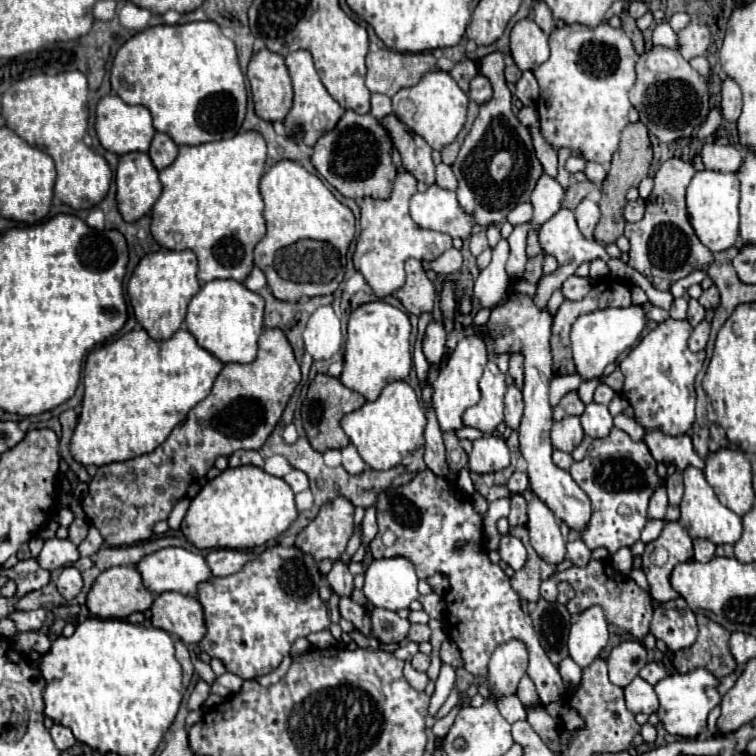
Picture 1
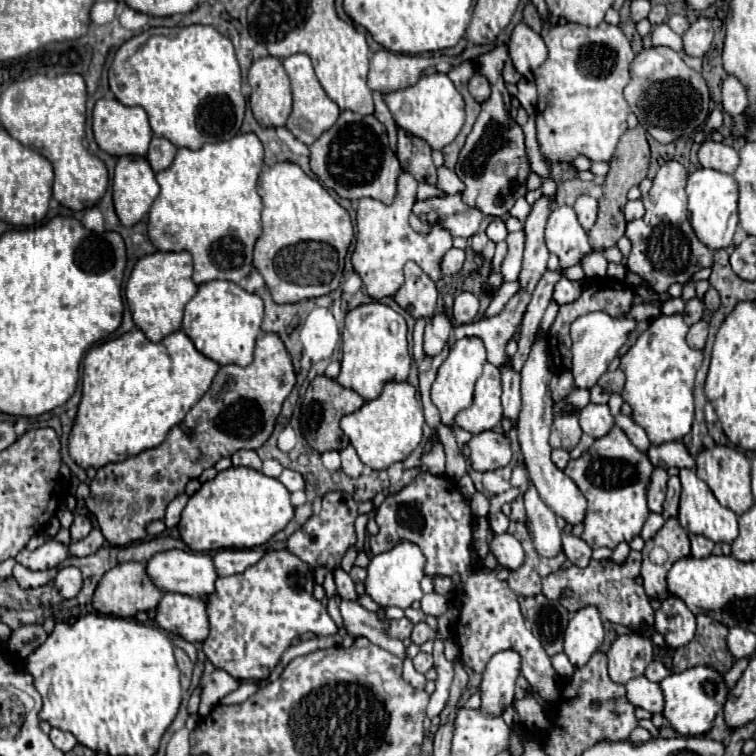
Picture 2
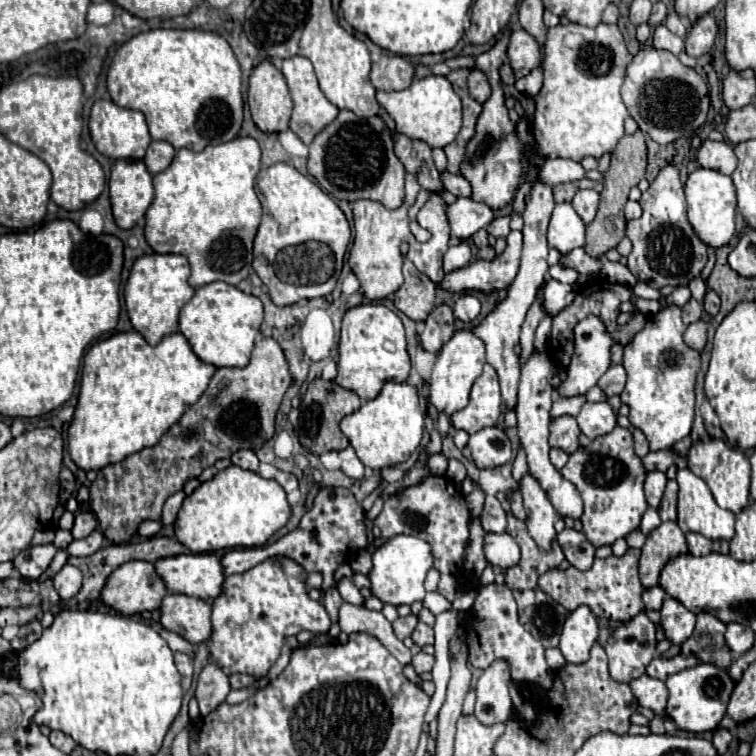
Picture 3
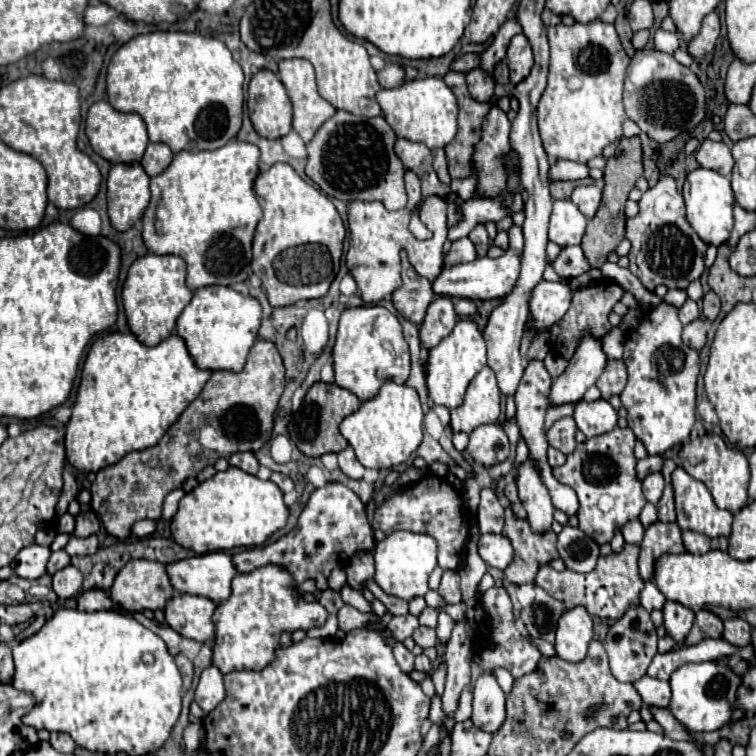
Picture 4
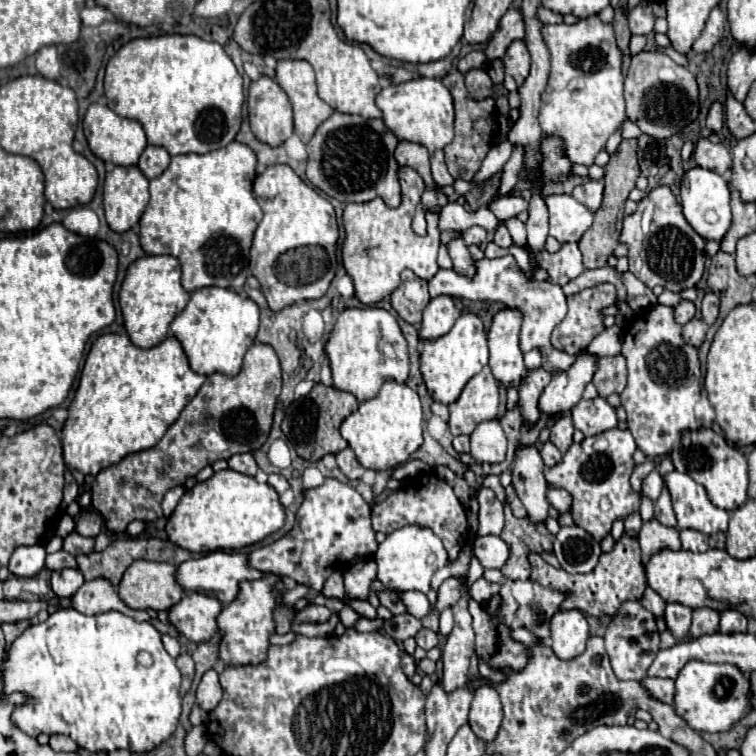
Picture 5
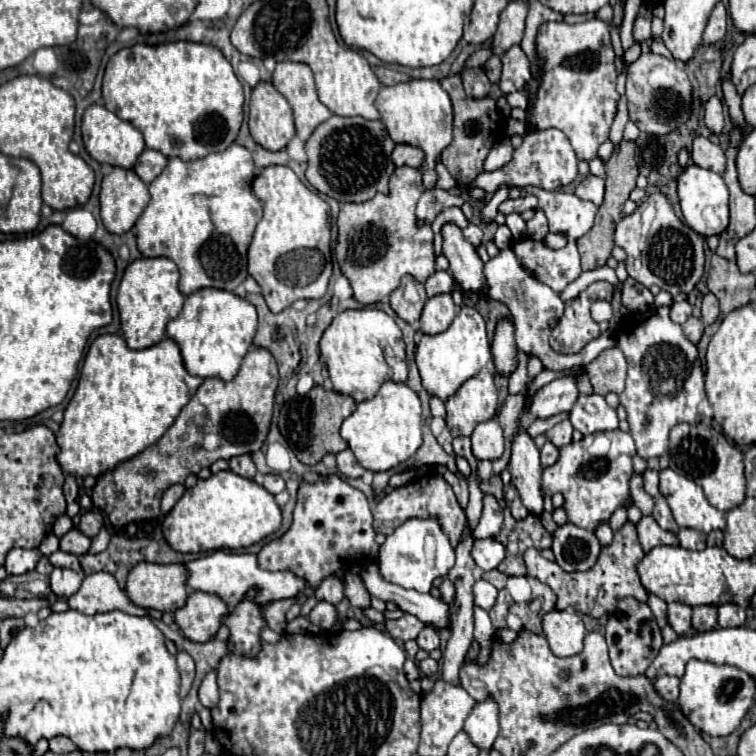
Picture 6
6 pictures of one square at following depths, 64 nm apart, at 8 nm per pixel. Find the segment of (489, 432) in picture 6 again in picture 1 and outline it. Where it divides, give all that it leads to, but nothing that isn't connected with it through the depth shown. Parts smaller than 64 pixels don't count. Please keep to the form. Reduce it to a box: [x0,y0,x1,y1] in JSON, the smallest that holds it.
[468,436,510,474]

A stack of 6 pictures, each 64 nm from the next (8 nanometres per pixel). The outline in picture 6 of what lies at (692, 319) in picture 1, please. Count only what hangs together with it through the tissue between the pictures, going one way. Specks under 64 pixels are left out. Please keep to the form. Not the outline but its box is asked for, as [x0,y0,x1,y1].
[670,300,692,324]

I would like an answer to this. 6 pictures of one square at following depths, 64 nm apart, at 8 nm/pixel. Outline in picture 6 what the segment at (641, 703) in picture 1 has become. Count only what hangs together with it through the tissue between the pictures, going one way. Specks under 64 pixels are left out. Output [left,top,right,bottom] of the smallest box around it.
[652,676,680,702]

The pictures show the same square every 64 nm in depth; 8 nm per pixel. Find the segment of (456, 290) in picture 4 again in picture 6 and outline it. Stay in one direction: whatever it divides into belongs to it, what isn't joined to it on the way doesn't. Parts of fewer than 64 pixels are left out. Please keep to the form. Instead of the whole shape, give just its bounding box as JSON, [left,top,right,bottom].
[424,214,618,372]

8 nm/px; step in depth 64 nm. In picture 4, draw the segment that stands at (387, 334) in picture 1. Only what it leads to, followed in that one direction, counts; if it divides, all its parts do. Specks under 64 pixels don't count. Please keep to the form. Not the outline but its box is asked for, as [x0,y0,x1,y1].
[332,306,410,402]

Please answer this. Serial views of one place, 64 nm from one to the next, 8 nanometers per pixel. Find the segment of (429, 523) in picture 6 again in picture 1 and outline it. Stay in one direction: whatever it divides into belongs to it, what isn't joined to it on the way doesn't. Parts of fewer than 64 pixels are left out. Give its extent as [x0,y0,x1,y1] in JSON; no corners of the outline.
[364,558,418,610]

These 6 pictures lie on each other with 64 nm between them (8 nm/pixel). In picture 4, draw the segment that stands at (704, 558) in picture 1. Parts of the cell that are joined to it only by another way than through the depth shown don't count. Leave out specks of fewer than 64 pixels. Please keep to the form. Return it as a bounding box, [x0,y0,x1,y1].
[684,532,710,554]

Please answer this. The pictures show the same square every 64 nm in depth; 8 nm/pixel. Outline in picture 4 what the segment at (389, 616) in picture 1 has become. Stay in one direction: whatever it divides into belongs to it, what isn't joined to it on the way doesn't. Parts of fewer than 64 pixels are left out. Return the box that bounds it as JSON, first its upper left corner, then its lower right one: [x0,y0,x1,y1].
[388,614,418,642]

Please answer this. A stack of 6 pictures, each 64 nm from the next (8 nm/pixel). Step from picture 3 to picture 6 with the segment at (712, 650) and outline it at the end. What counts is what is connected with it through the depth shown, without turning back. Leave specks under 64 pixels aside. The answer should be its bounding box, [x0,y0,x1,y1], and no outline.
[692,606,718,630]

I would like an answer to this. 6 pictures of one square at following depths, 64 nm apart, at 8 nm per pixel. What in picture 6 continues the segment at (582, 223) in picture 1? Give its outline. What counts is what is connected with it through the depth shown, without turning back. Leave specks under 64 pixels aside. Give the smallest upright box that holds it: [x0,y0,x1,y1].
[574,174,604,206]

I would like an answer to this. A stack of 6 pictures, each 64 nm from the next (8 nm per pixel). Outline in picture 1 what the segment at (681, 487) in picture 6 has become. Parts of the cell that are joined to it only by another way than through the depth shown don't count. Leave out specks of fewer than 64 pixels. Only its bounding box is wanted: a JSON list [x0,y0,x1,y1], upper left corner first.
[680,466,742,546]

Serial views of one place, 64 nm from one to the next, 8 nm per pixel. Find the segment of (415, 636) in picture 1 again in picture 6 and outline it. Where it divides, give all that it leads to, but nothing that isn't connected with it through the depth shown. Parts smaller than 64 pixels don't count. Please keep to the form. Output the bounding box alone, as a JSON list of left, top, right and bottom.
[416,628,440,652]

